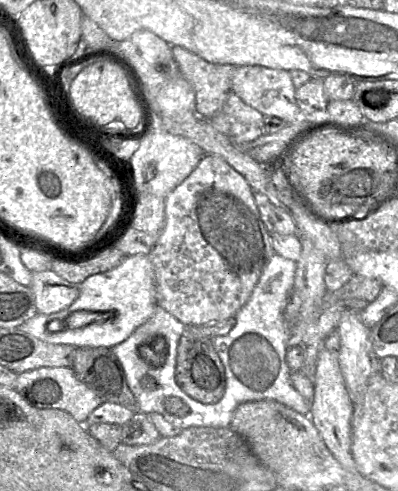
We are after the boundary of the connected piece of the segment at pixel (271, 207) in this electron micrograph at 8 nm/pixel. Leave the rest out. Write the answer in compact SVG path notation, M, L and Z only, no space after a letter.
M254 191L254 199L269 233L295 235L296 224L288 210L275 204L266 194Z

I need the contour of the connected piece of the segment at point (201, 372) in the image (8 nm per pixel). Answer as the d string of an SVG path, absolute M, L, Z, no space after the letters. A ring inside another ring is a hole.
M187 325L180 338L175 367L178 386L194 400L213 404L219 401L225 389L225 369L215 349L213 337L203 334L200 326Z

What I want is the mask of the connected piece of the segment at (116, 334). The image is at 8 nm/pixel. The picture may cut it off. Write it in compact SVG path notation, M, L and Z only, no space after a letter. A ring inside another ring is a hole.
M136 254L126 256L110 270L87 277L79 284L79 295L68 308L52 314L37 312L20 325L20 329L48 343L112 348L145 323L156 305L154 268L149 254ZM79 311L98 313L95 318L101 323L74 327L75 313Z

